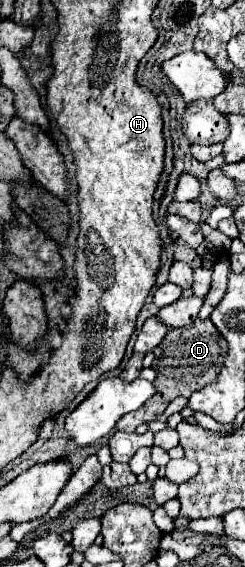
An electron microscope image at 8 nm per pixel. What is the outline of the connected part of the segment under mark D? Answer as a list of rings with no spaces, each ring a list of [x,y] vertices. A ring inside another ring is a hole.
[[[196,319],[190,327],[170,329],[168,337],[164,337],[164,341],[154,349],[152,369],[158,371],[158,377],[154,381],[156,391],[158,391],[156,397],[148,399],[140,409],[122,416],[116,429],[122,432],[135,432],[139,425],[156,420],[156,417],[168,407],[168,403],[174,401],[176,397],[180,395],[190,397],[194,391],[202,389],[206,383],[218,377],[226,351],[228,351],[226,341],[224,337],[220,337],[220,333],[216,331],[210,319]]]

